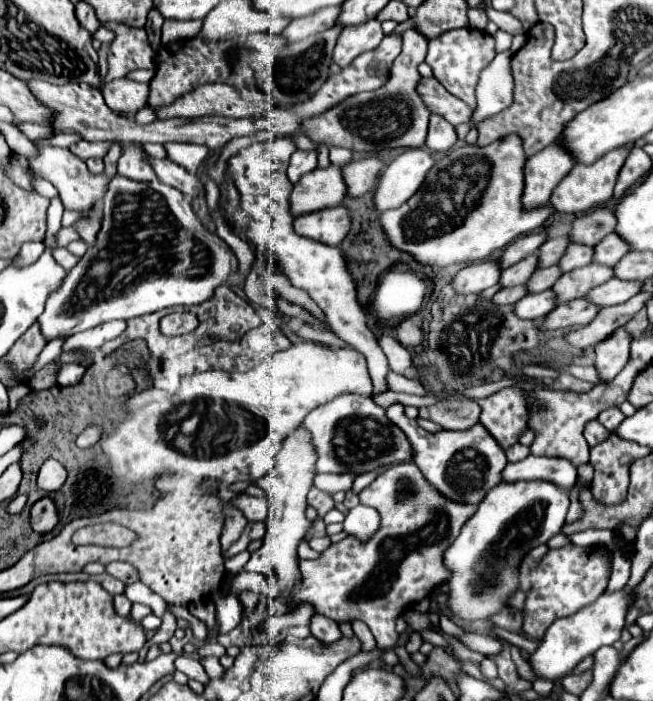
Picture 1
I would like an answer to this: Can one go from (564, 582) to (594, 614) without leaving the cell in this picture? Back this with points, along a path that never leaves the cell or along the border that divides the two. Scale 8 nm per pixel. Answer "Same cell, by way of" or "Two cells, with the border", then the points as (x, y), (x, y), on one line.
Two cells, with the border (540, 640), (543, 639), (547, 629), (557, 619), (578, 613), (579, 609), (592, 605), (606, 592)

